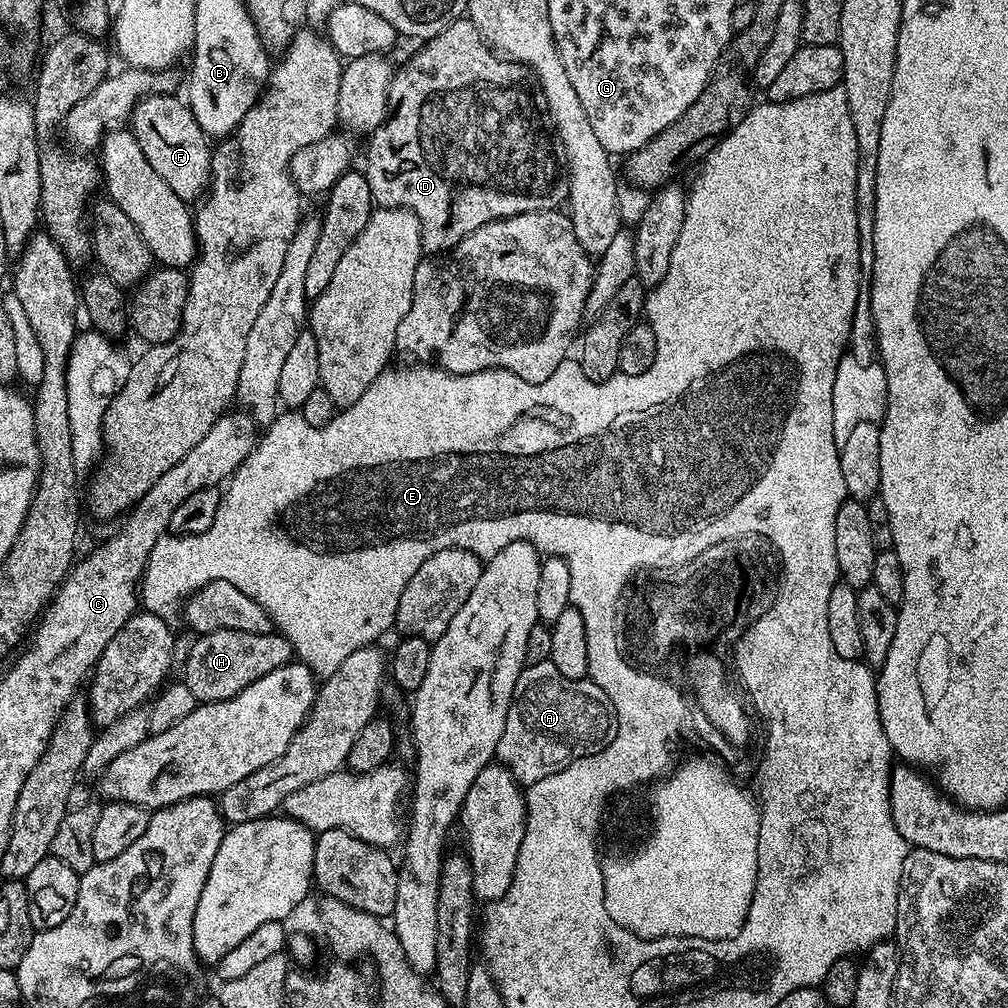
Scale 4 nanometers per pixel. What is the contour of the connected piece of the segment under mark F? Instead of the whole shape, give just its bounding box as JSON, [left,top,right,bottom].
[130,94,212,202]

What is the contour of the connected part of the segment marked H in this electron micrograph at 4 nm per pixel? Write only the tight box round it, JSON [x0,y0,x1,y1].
[182,630,294,704]

